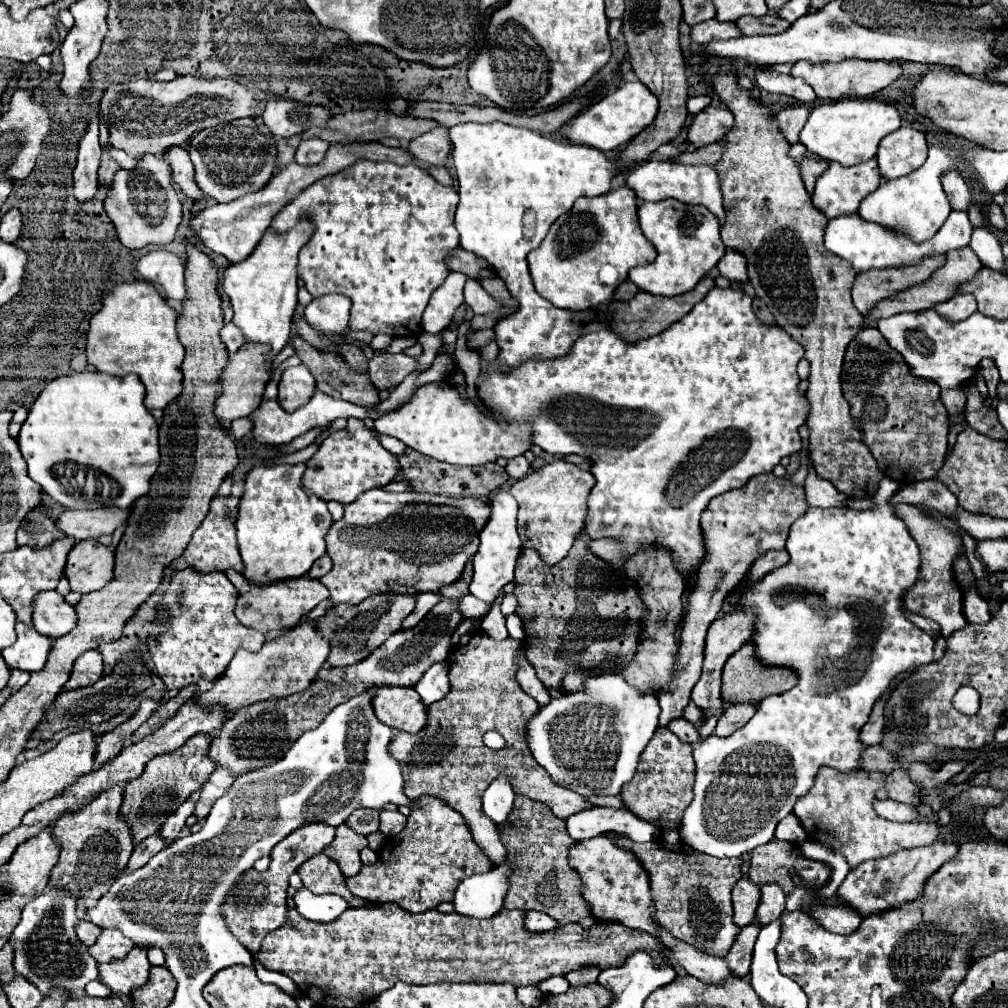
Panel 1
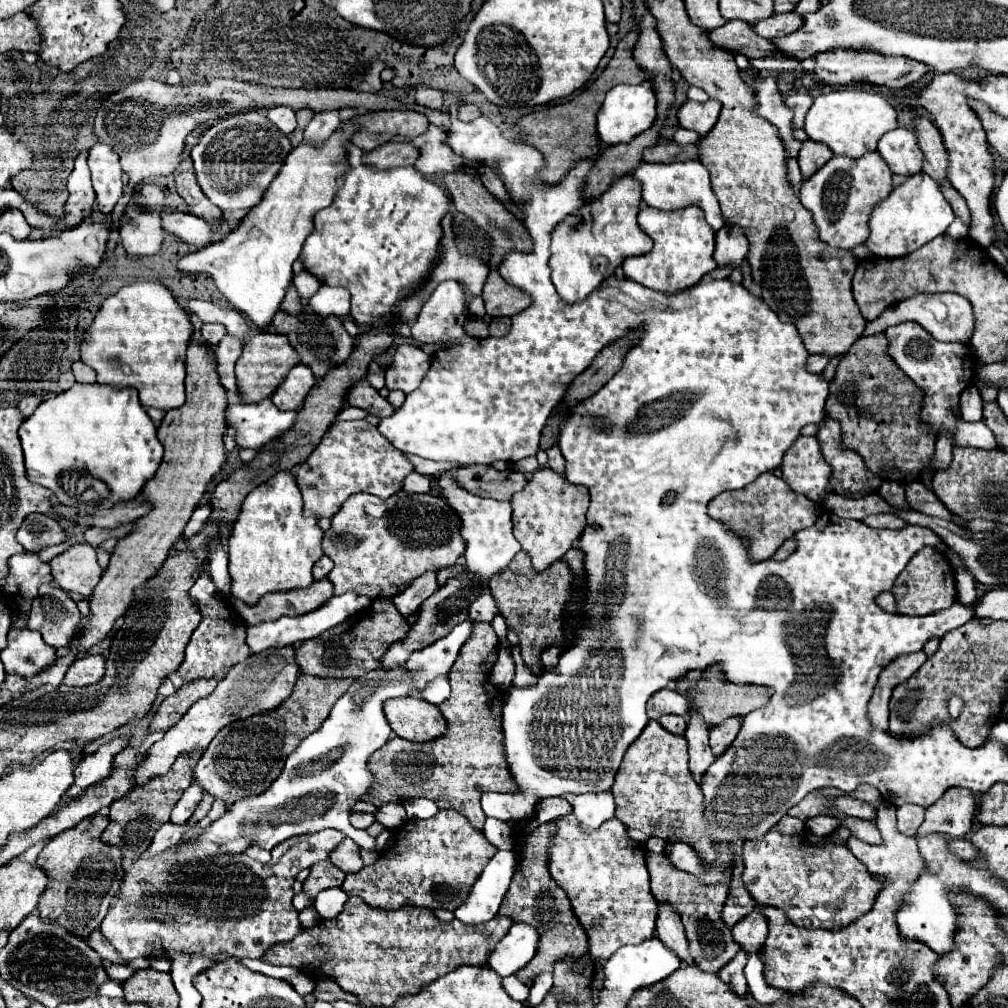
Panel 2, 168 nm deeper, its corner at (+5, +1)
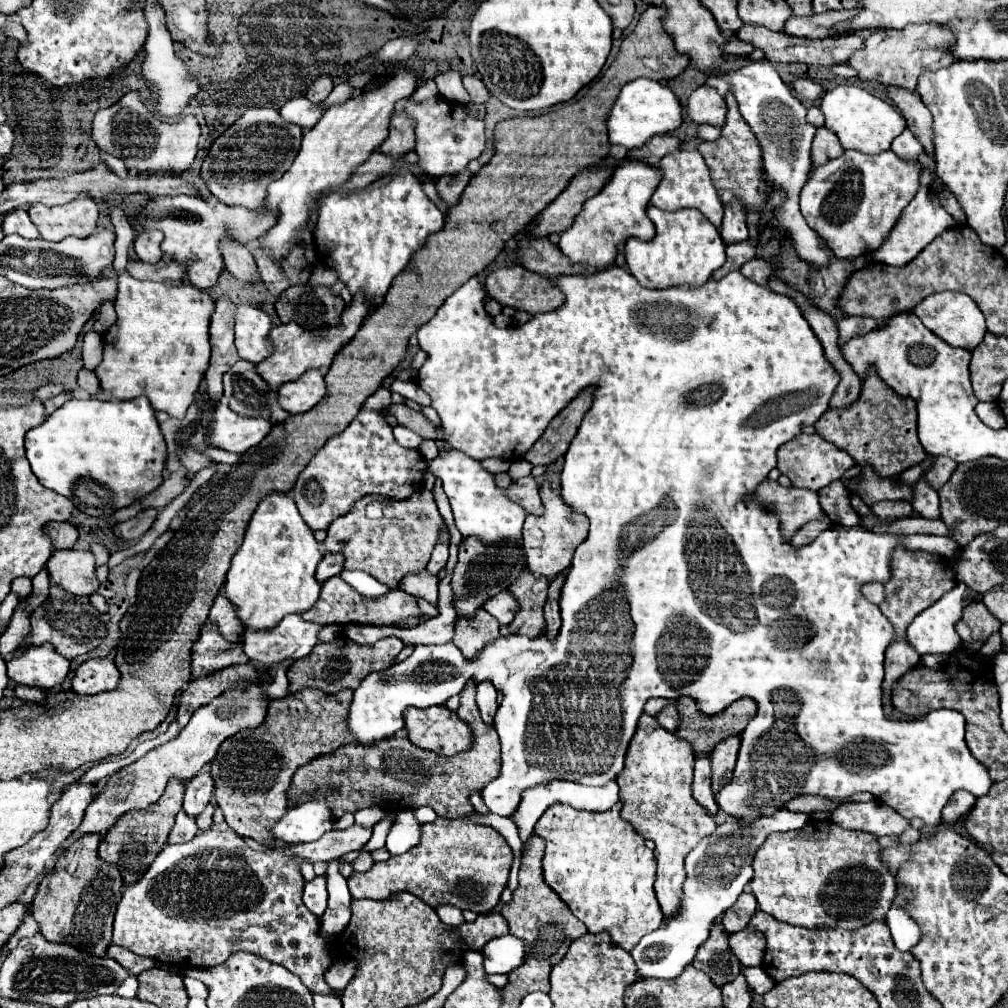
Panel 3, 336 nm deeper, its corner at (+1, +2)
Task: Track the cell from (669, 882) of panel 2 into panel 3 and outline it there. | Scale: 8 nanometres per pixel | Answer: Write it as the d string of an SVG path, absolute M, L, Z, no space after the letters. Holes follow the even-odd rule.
M715 924L711 928L709 940L697 950L697 956L693 962L693 966L705 972L717 986L723 986L735 980L741 972L741 962L729 950L727 938L729 936L723 932L721 924Z

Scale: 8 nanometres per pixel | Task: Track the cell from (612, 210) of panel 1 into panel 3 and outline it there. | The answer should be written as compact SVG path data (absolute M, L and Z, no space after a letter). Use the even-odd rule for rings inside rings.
M623 160L613 170L611 178L603 186L603 190L589 198L583 204L581 214L575 218L573 226L565 230L559 236L559 248L561 252L573 262L585 264L585 276L599 272L615 262L617 252L625 246L627 238L637 236L641 240L651 240L655 236L653 222L647 218L645 210L651 200L651 194L655 192L655 186L659 184L659 168L647 166L643 162L635 160Z

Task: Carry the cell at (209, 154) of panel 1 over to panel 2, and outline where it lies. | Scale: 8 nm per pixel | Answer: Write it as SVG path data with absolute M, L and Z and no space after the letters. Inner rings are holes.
M247 111L225 117L209 127L193 147L191 159L197 183L207 199L221 211L237 211L249 209L261 201L289 151L291 141L287 135L277 131L277 127L259 111Z

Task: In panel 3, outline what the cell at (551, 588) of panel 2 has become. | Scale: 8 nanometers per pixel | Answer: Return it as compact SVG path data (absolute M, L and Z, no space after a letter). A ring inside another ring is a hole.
M523 570L517 582L509 588L513 596L519 600L519 614L515 614L515 620L509 624L511 634L523 634L529 638L539 636L545 630L545 618L543 618L543 606L547 598L549 582L545 578L535 578L529 574L529 570Z

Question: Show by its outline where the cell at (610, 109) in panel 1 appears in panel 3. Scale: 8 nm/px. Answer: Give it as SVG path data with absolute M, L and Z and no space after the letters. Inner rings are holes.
M637 78L633 82L629 82L627 86L623 86L615 106L611 108L609 122L607 122L609 140L611 140L611 144L619 144L619 146L625 146L629 150L639 148L651 136L677 130L683 124L681 112L683 112L681 102L669 86L655 82L655 80L649 80L649 78Z

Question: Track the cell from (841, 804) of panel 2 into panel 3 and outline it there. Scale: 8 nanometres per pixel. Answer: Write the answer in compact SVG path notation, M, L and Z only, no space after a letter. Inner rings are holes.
M803 796L803 798L793 798L791 802L787 802L785 806L789 812L805 812L805 814L813 814L813 812L833 812L837 808L837 802L831 802L827 798L815 798L815 796Z

